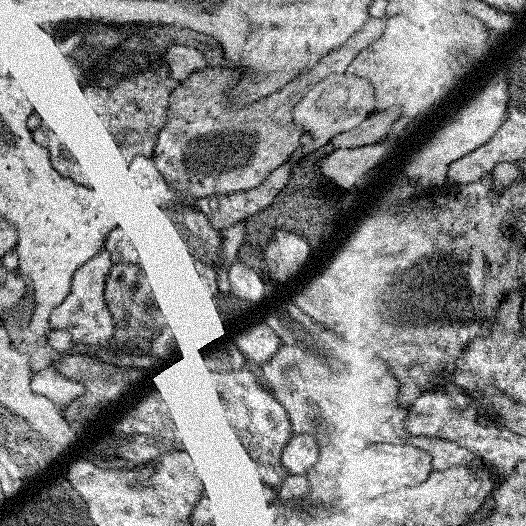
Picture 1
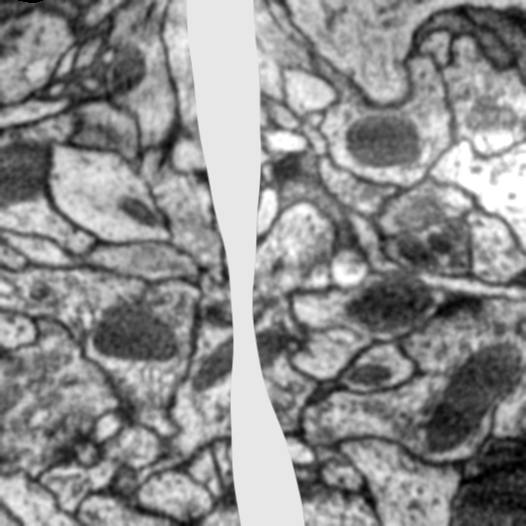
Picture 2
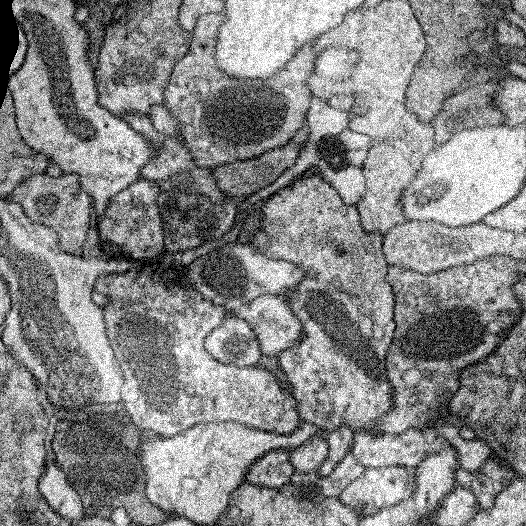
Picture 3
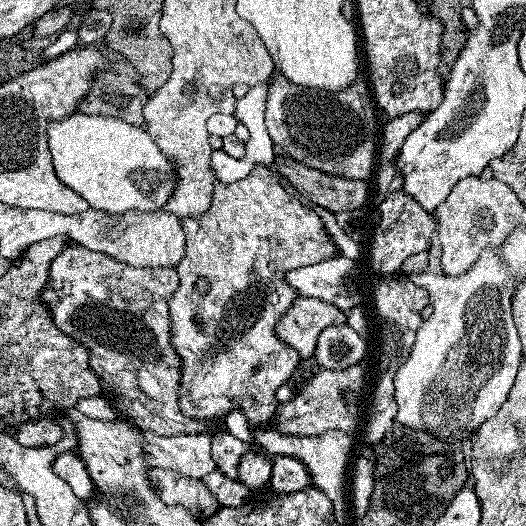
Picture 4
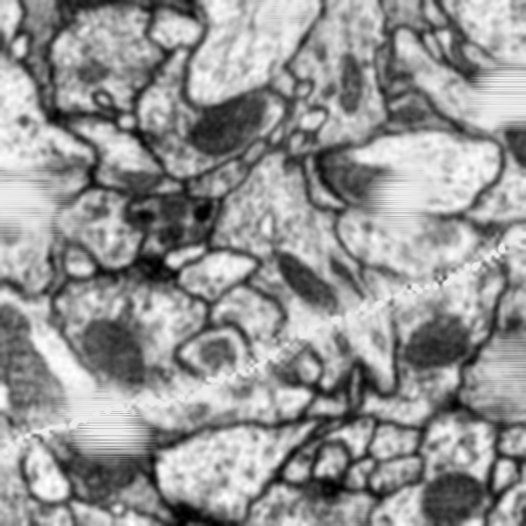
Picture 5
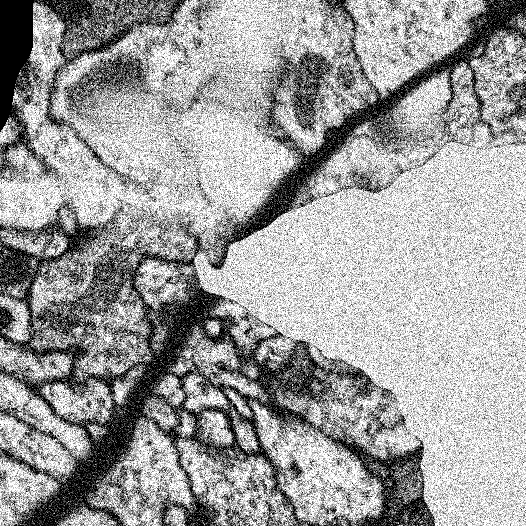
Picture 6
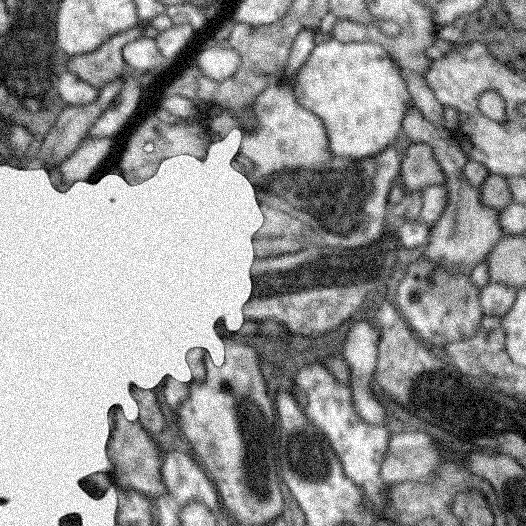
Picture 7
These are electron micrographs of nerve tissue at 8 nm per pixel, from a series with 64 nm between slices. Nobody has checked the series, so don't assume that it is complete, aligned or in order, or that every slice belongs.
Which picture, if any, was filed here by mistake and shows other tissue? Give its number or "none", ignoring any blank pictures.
7

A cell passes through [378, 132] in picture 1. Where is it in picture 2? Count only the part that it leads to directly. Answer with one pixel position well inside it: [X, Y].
[282, 118]

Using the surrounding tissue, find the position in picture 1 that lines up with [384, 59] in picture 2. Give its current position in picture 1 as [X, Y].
[258, 64]

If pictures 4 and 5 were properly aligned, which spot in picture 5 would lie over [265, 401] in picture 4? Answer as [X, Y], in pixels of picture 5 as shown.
[330, 381]

